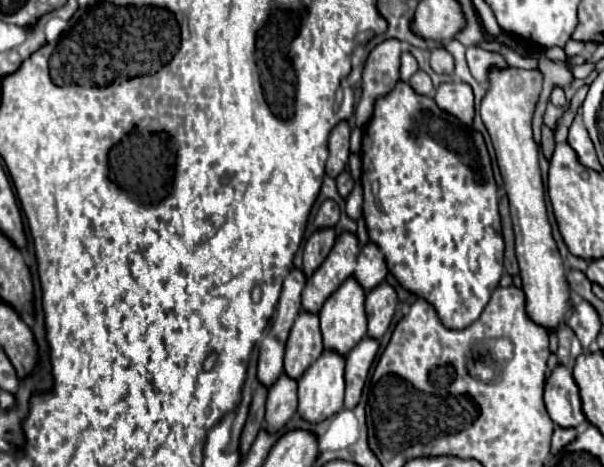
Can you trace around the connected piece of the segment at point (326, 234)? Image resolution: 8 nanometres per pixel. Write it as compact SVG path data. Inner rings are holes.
M331 227L325 229L317 229L303 247L303 273L307 277L313 275L313 271L323 263L323 259L329 255L333 243L335 243L337 235Z

